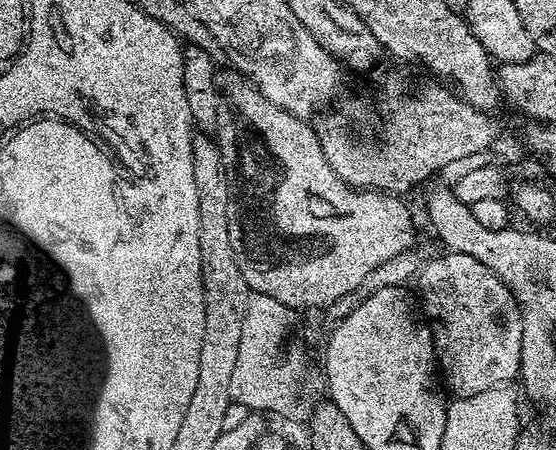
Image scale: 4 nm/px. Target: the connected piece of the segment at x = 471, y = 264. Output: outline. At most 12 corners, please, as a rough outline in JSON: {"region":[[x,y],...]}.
{"region":[[451,251],[421,264],[423,316],[453,398],[515,382],[506,283]]}

